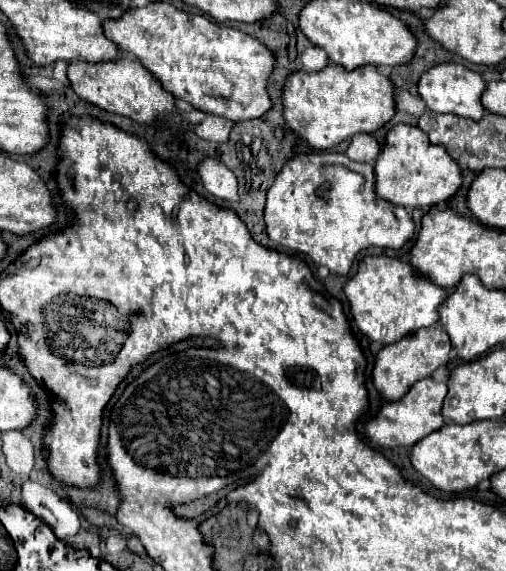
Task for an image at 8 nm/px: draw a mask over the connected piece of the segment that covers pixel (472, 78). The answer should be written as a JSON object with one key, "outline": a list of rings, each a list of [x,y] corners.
{"outline":[[[442,63],[436,65],[432,69],[428,69],[420,83],[418,83],[418,91],[426,103],[426,107],[434,113],[454,113],[460,117],[470,117],[474,121],[480,121],[482,115],[486,113],[486,109],[482,107],[482,93],[486,89],[486,81],[482,79],[480,73],[466,69],[460,63]]]}

